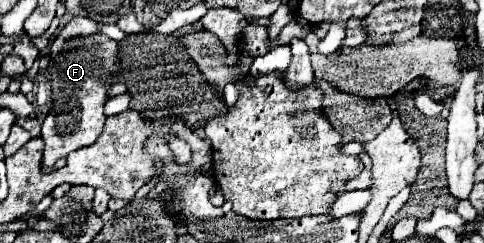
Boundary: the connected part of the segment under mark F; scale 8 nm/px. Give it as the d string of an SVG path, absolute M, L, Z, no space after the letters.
M74 16L56 36L50 40L50 48L64 48L58 54L48 54L48 80L52 84L52 110L48 112L44 124L42 124L42 138L46 142L44 148L44 166L54 166L58 158L66 158L68 152L78 150L82 146L90 146L98 140L98 136L104 130L106 114L104 114L104 104L108 100L108 90L112 86L112 76L118 72L118 42L108 38L102 30L102 24L84 18L84 16Z

